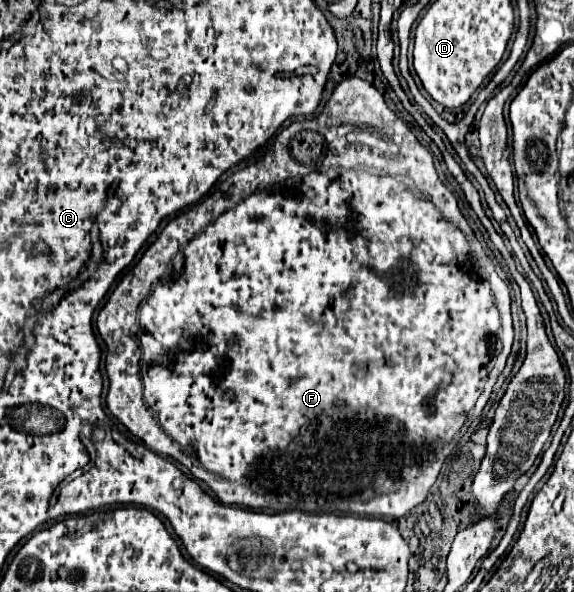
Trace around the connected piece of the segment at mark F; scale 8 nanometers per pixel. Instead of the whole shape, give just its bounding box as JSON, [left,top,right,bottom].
[97,77,513,519]

